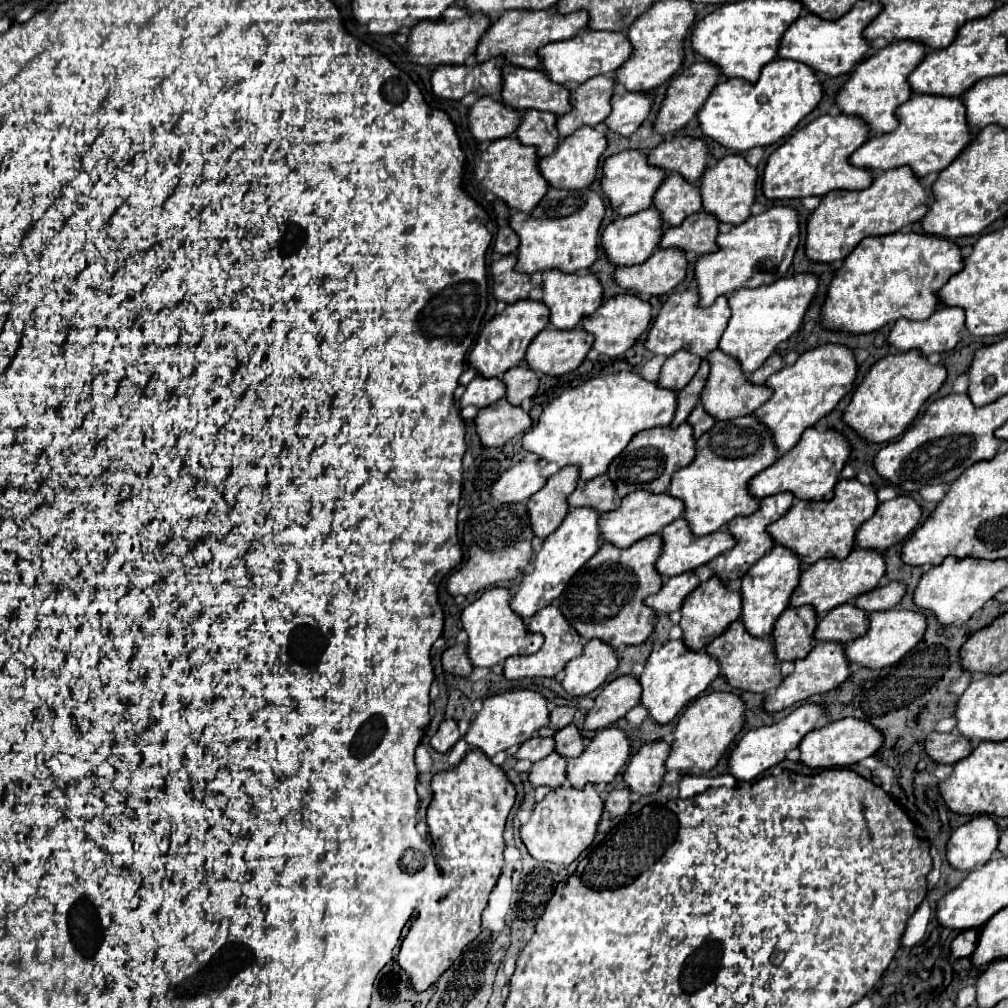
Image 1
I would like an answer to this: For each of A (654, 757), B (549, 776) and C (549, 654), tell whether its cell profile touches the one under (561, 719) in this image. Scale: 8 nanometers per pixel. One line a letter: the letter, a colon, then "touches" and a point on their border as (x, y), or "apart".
A: apart
B: apart
C: apart

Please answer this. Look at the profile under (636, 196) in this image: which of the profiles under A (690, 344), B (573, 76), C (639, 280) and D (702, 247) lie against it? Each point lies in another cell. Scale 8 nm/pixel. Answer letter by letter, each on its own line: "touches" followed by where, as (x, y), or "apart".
A: apart
B: apart
C: apart
D: apart

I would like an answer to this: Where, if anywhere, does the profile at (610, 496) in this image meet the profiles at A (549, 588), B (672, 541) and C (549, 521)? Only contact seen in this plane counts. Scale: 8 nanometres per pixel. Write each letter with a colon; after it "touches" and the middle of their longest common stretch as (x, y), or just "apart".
A: touches (587, 506)
B: apart
C: touches (571, 493)

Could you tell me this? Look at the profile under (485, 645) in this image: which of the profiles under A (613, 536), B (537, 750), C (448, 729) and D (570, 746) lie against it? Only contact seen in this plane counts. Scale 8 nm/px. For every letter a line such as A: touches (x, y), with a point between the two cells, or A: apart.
A: apart
B: apart
C: apart
D: apart

